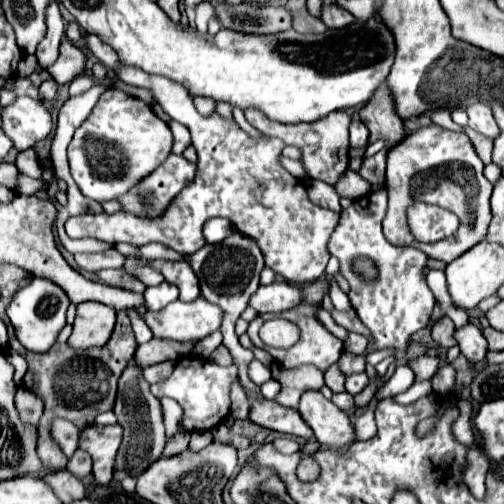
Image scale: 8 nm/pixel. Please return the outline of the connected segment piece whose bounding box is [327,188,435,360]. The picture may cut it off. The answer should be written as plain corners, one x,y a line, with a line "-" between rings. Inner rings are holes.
381,188
377,192
369,192
357,200
353,200
353,204
341,212
341,220
337,224
337,228
333,230
329,242
327,242
327,250
331,256
335,256
339,260
339,272
341,276
349,282
349,300
351,300
351,306
355,308
359,320
371,330
373,334
373,340
375,340
375,346
379,350
383,348
389,348
393,346
395,350
395,360
403,358
405,356
405,350
409,346
409,338
411,334
415,334
417,330
425,328
431,320
431,312
435,308
435,298
427,286
427,280
425,280
425,266
427,266
427,254
423,254
421,250
413,248
413,246
395,246
391,242
387,242
387,238
383,236
381,232
381,222
383,222
383,214
387,212
387,190
-
355,256
369,256
377,262
377,268
379,268
379,278
373,282
373,284
367,284
363,280
359,280
353,270
351,270
351,260

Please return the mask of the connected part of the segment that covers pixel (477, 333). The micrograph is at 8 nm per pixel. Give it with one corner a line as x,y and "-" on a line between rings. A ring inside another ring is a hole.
465,324
461,328
455,330
455,340
457,340
457,346
461,350
461,354
479,364
483,358
485,358
485,352
487,352
487,340
483,338
481,334
481,328
475,326
475,324

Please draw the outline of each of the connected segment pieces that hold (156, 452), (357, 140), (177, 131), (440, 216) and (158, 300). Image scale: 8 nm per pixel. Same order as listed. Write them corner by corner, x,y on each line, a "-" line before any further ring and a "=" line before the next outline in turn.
129,364
123,376
119,378
119,392
113,408
117,422
123,426
123,442
117,452
115,460
115,472
113,478
121,482
127,476
137,478
143,470
147,470
153,462
157,462
165,448
165,428
163,428
163,414
159,400
151,394
149,382
143,378
141,368
135,364
=
361,120
351,122
351,148
367,148
369,130
=
169,122
169,126
171,126
173,138
175,138
173,152
175,152
175,154
183,154
185,148
191,144
191,134
189,134
189,130
187,130
183,124
179,124
179,122
=
427,204
413,206
407,216
409,216
409,228
419,242
437,242
443,236
451,236
457,228
457,218
449,210
443,210
443,208
437,208
437,206
427,206
=
163,282
163,284
159,284
159,286
147,288
143,296
145,296
145,302
147,302
149,310
161,310
161,308
165,308
169,302
177,300
179,290
177,290
173,284

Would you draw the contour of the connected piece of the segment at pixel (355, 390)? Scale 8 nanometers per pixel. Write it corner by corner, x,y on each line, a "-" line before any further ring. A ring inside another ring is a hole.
361,372
361,374
351,374
351,376
347,376
345,388
347,388
349,394
359,394
359,390
363,390
367,384
369,384
369,378
367,378
365,372

